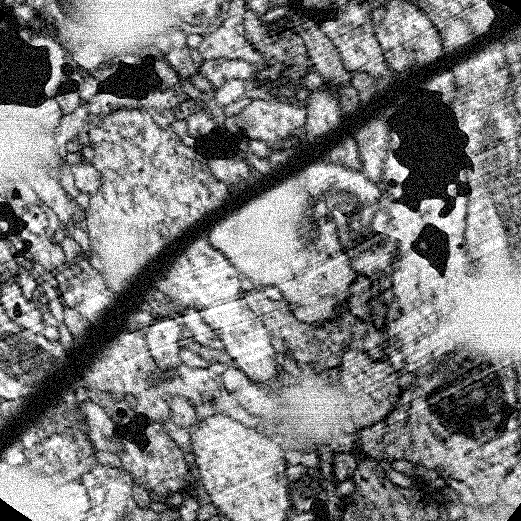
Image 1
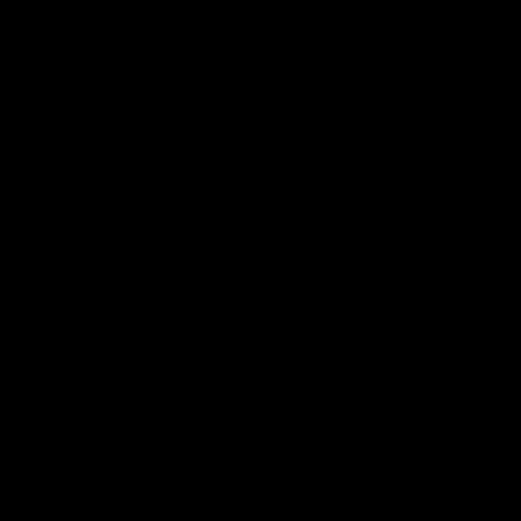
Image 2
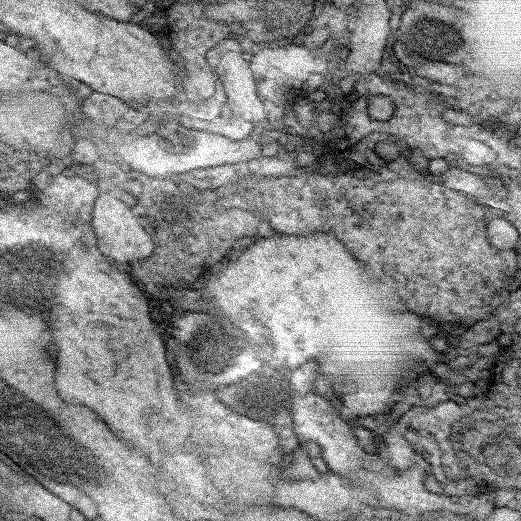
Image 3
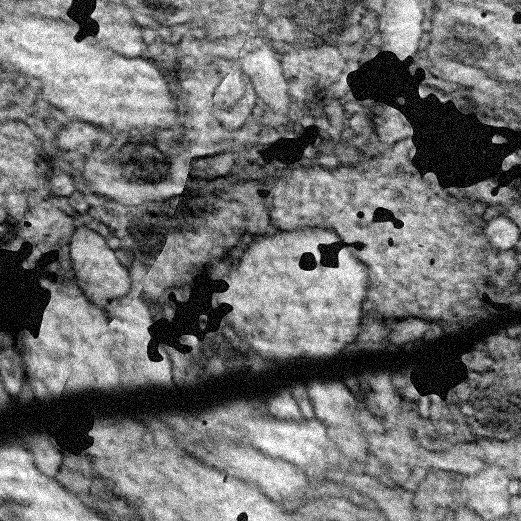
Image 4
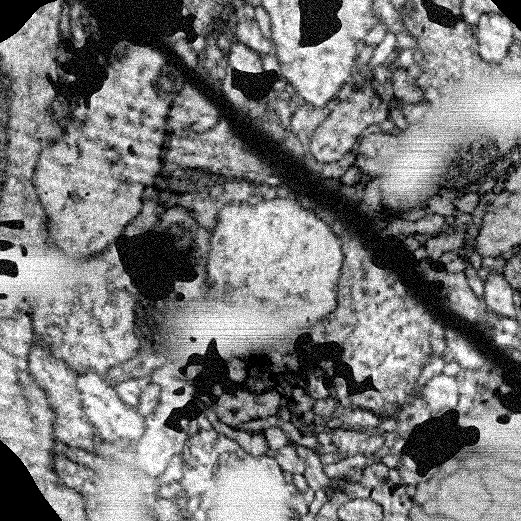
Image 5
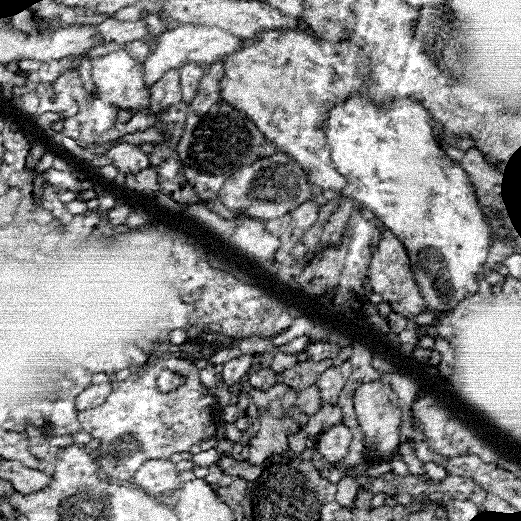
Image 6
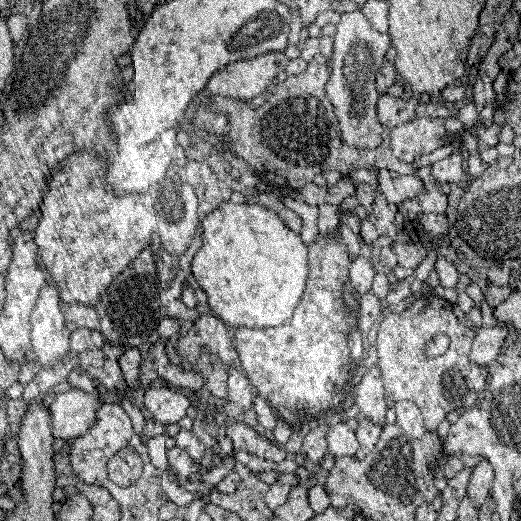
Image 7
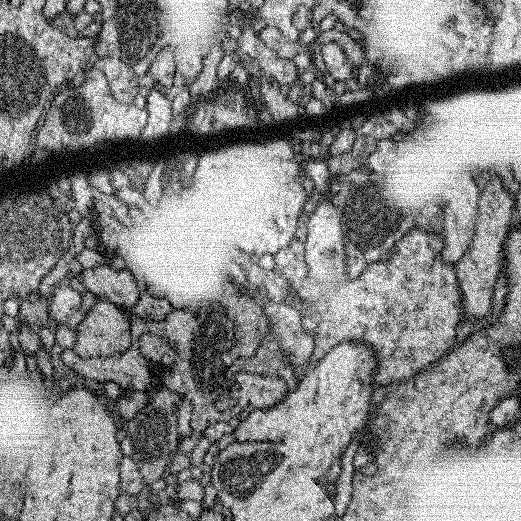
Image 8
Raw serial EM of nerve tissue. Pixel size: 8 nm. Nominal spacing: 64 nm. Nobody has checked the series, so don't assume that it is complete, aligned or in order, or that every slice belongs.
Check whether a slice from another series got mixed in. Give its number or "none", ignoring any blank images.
none

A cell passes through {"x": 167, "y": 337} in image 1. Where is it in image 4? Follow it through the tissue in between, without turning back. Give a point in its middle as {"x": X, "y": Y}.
{"x": 263, "y": 67}

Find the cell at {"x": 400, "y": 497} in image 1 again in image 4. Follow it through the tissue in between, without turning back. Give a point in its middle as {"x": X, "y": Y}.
{"x": 9, "y": 157}

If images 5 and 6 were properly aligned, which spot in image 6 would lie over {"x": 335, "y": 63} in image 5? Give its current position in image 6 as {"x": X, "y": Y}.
{"x": 437, "y": 430}

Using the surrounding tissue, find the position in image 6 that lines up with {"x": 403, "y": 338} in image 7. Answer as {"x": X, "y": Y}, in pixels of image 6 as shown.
{"x": 179, "y": 388}

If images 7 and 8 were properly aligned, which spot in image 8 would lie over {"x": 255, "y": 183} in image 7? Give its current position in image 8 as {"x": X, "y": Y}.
{"x": 244, "y": 278}

